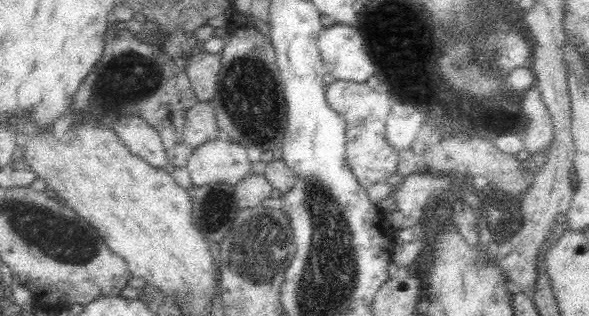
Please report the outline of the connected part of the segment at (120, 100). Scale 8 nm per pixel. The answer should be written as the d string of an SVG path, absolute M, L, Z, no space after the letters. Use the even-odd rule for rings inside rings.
M113 22L109 25L104 56L93 72L86 76L70 104L68 116L62 120L68 120L68 126L73 127L83 123L86 118L94 118L100 125L113 129L120 118L142 118L160 135L172 166L187 168L193 149L183 140L183 124L185 112L198 102L188 76L165 49L146 39L136 40L131 33L128 28L115 29Z

